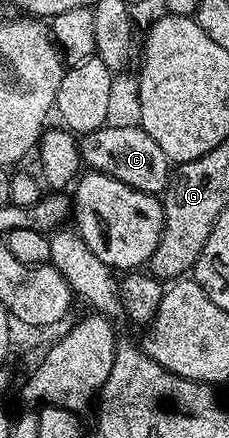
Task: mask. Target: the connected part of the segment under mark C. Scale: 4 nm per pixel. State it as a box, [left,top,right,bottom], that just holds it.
[78,124,169,196]

